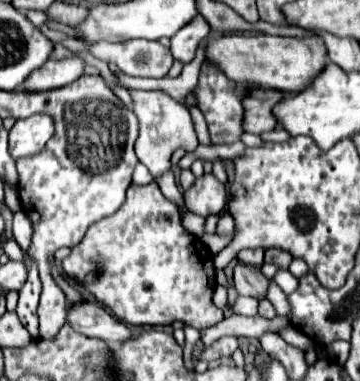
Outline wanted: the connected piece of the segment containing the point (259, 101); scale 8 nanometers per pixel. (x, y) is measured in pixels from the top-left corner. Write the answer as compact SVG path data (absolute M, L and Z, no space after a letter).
M257 88L249 98L245 98L245 130L251 134L263 134L277 128L277 118L273 114L273 106L285 98L279 90L263 90Z

